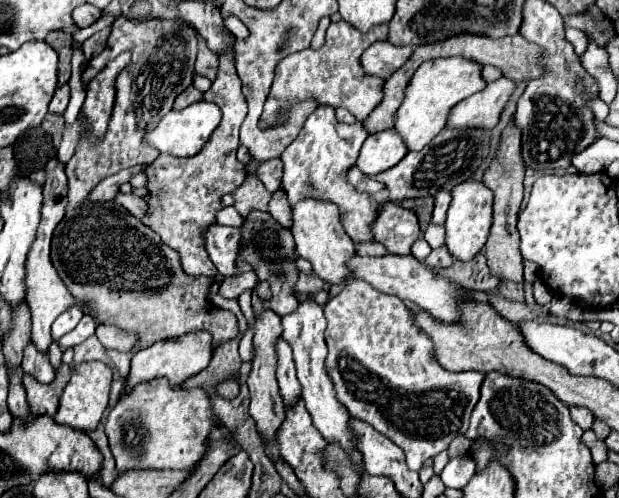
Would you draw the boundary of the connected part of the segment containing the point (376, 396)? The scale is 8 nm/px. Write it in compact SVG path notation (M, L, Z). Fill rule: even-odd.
M362 279L350 281L330 303L324 307L328 321L326 343L328 359L326 369L338 393L338 401L350 411L354 419L372 425L378 433L388 437L406 453L406 463L412 471L420 471L426 459L436 457L440 451L448 449L450 441L464 435L468 429L470 413L480 399L480 385L484 381L482 373L450 373L434 357L432 339L414 323L414 313L404 307L398 297L376 291Z

